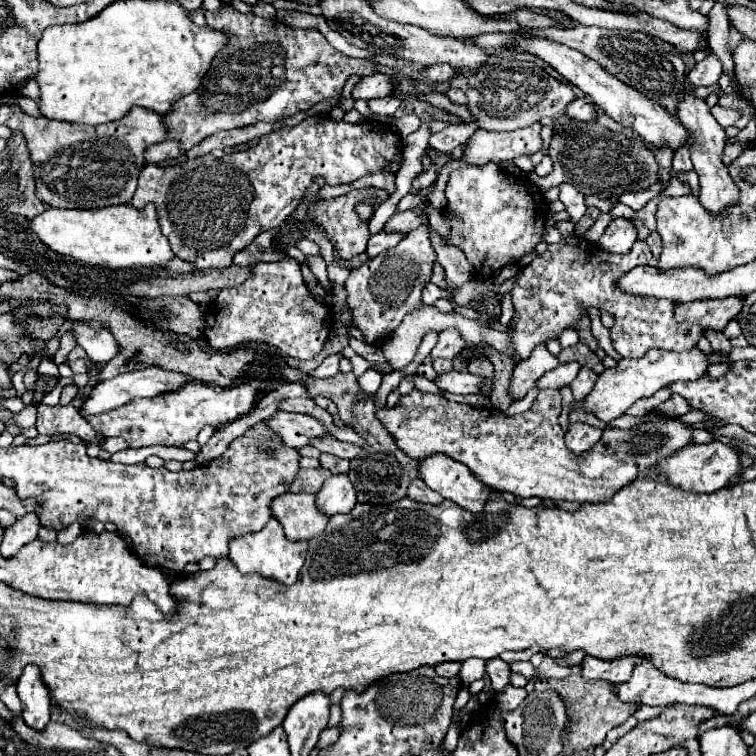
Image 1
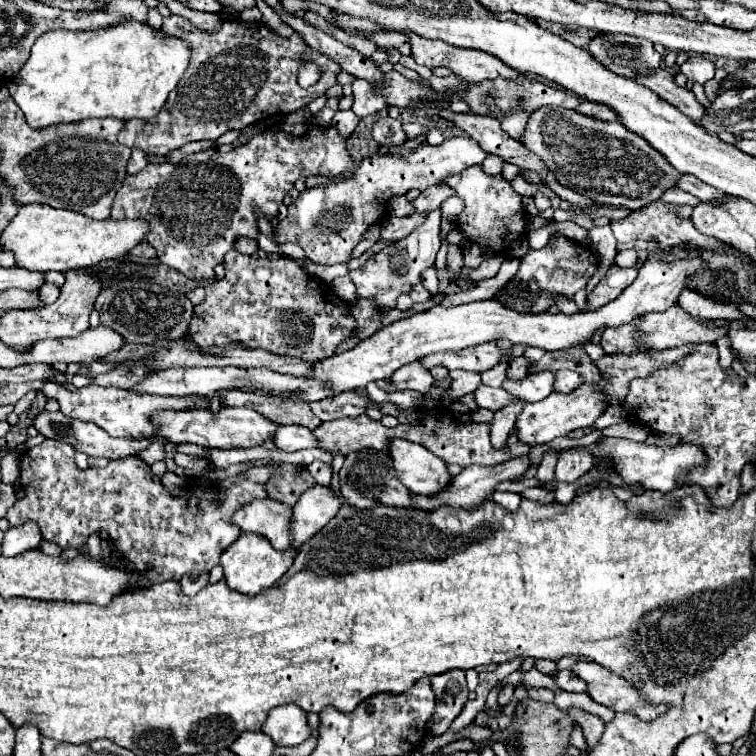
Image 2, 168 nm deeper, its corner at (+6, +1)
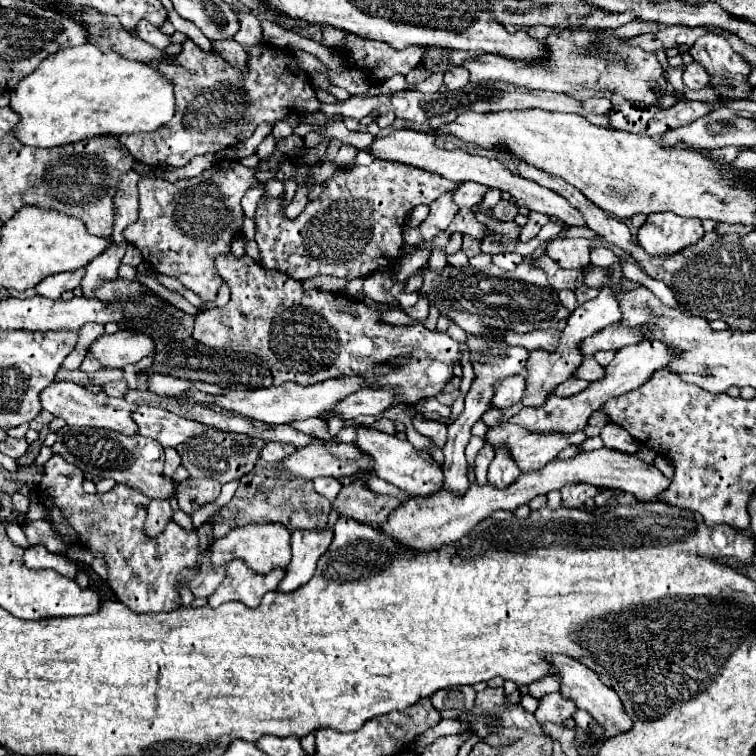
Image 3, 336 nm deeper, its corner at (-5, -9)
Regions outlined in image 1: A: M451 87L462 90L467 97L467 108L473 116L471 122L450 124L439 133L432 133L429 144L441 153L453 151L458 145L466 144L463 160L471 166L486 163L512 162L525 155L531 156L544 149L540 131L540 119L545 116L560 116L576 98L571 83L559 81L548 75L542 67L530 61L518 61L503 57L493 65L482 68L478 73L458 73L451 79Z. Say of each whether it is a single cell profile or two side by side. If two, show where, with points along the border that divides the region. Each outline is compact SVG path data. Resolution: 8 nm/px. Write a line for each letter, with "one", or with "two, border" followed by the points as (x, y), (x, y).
A: two, border (538, 122), (505, 131), (491, 131), (479, 128), (466, 143)

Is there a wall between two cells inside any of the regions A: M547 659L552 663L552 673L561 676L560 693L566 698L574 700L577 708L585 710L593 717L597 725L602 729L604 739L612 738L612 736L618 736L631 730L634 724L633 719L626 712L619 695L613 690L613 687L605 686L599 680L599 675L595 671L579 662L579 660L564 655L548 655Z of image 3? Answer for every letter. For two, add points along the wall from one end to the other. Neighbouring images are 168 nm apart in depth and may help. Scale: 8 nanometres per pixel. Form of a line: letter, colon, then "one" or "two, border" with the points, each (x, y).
A: one

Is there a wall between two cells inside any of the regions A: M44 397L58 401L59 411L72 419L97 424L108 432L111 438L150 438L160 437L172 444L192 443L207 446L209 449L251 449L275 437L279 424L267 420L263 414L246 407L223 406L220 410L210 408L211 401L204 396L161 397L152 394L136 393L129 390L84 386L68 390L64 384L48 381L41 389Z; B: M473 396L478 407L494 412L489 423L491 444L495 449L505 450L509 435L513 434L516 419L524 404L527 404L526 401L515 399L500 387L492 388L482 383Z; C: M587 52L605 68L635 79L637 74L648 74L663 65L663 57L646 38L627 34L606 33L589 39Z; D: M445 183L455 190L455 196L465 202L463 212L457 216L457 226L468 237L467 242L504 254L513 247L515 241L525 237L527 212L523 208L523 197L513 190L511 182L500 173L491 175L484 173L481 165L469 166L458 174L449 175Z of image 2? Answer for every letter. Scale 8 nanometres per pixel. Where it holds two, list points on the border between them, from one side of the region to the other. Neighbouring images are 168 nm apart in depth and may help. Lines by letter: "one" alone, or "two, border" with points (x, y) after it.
A: two, border (209, 407), (159, 409), (153, 412), (150, 415), (150, 420), (155, 428), (155, 436)
B: two, border (519, 402), (511, 402), (494, 412)
C: one
D: one

